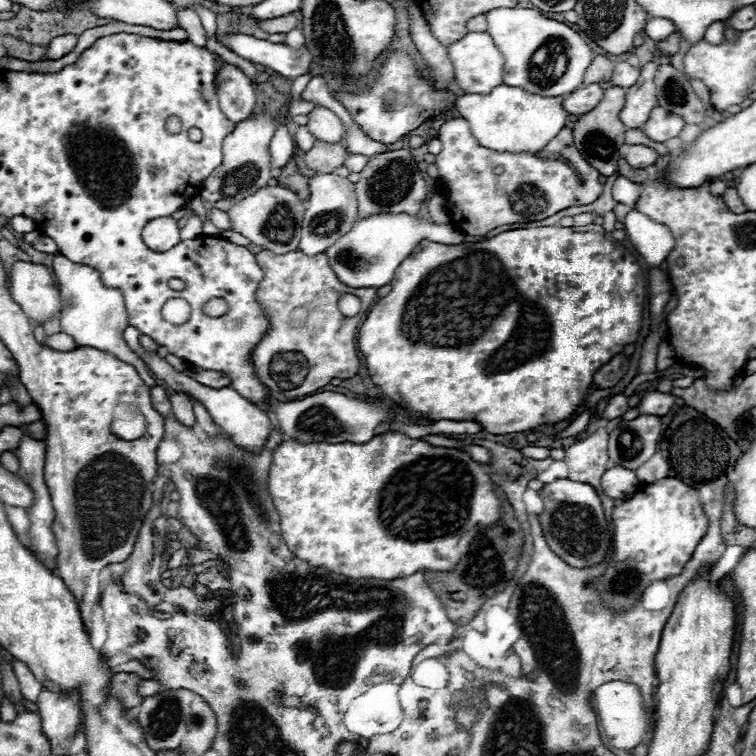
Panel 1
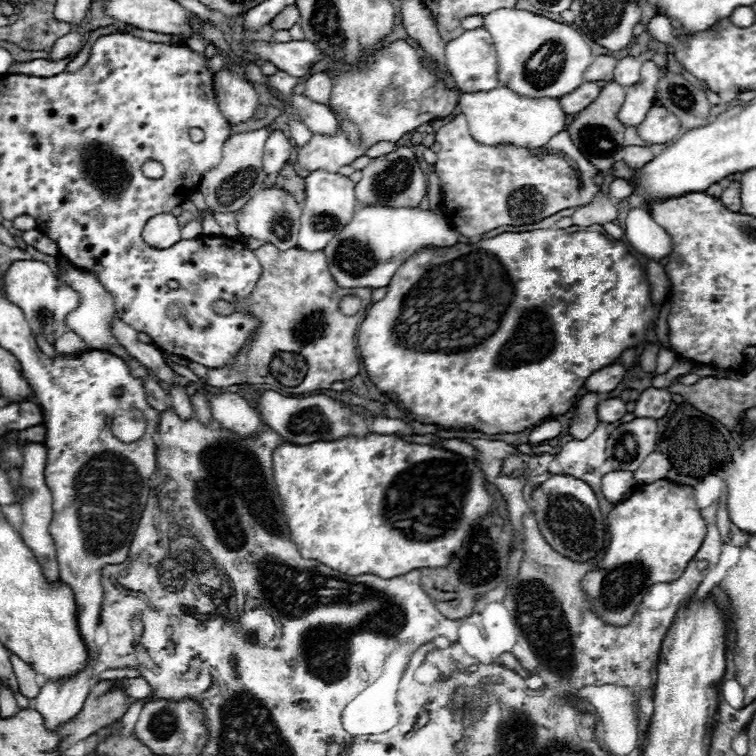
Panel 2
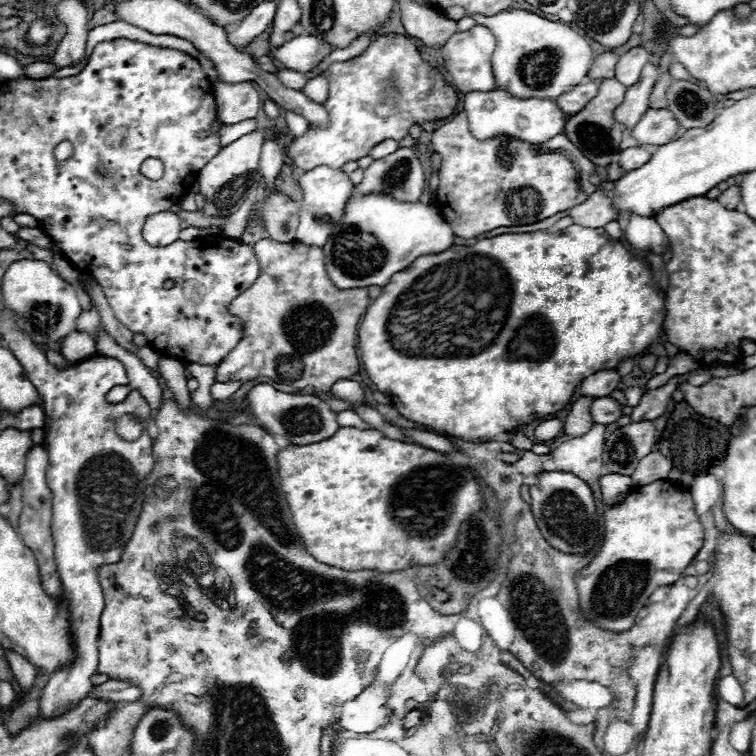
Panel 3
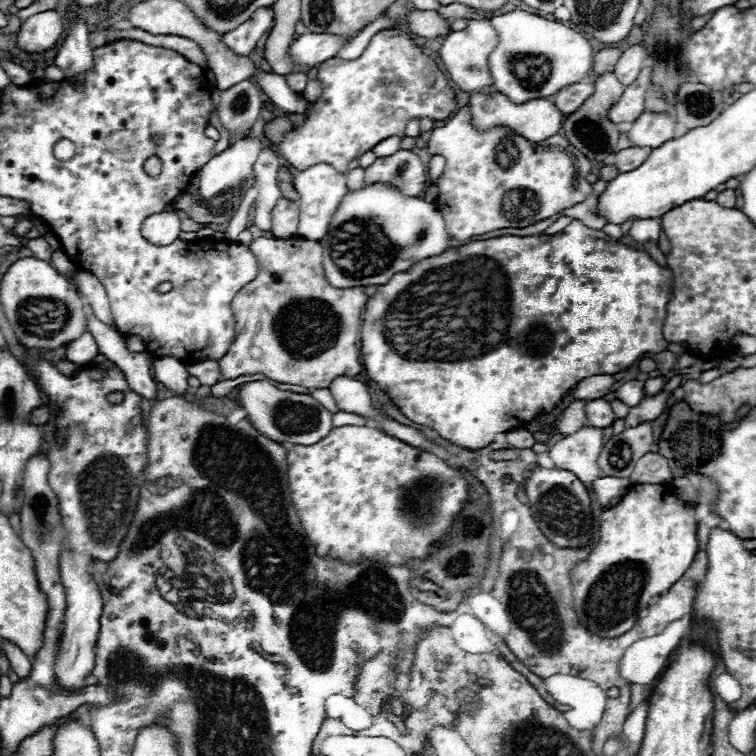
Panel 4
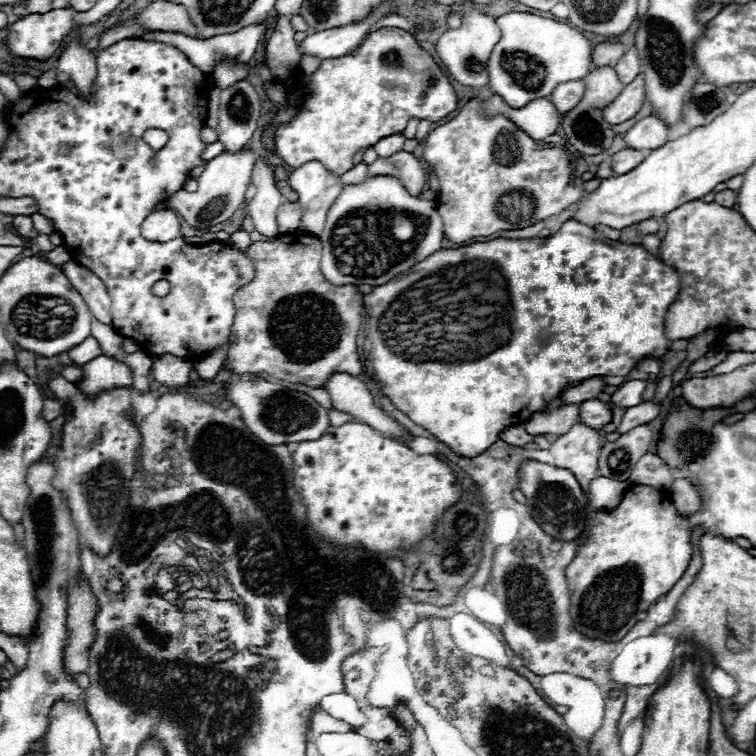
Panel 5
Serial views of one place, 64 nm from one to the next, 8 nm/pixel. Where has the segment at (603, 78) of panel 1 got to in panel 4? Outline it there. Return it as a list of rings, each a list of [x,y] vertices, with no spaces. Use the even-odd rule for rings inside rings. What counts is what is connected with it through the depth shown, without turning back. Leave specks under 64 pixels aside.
[[[604,48],[604,50],[600,50],[600,52],[594,56],[592,72],[594,72],[596,76],[606,74],[606,72],[612,72],[614,66],[616,66],[616,62],[618,62],[618,58],[620,58],[620,54],[622,54],[622,52],[616,50],[616,48]]]

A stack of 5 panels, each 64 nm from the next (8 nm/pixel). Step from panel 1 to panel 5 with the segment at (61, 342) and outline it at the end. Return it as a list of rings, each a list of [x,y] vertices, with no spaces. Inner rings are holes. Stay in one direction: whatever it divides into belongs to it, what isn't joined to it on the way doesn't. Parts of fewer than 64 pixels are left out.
[[[88,336],[84,342],[80,342],[78,346],[74,346],[74,348],[70,348],[68,350],[68,356],[70,356],[70,360],[74,362],[74,364],[86,364],[86,362],[90,362],[92,358],[96,358],[96,356],[100,356],[102,354],[102,350],[100,350],[100,344],[92,338],[92,336]]]

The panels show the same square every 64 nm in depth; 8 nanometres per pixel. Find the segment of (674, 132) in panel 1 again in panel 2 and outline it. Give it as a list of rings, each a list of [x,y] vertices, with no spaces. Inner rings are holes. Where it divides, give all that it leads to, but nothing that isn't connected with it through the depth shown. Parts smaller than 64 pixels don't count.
[[[654,106],[646,120],[638,126],[638,134],[652,144],[664,144],[670,142],[674,138],[678,138],[682,130],[680,120],[674,114],[668,114],[668,110],[664,110],[662,106]]]

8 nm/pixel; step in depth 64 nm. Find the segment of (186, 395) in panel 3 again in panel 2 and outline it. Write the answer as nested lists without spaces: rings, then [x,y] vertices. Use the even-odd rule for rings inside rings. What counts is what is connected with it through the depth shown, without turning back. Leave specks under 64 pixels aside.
[[[172,386],[172,390],[170,390],[170,402],[172,402],[172,410],[182,420],[190,420],[194,416],[192,404],[190,404],[190,396],[186,394],[184,386]]]

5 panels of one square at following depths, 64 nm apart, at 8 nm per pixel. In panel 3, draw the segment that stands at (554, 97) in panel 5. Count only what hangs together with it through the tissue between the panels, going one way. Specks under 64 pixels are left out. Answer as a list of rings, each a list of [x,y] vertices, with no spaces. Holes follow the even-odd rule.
[[[586,82],[586,84],[574,86],[570,92],[562,94],[560,98],[556,98],[556,104],[562,108],[564,114],[576,114],[576,112],[580,112],[596,94],[598,94],[598,84],[596,84],[596,82]]]

